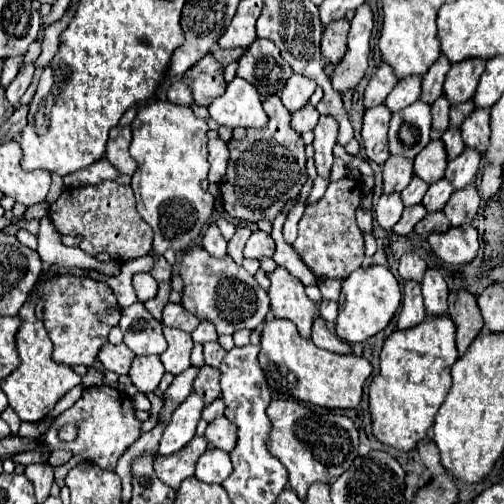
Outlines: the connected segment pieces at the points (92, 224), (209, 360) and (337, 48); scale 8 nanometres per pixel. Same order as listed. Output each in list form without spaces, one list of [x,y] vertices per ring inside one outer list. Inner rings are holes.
[[[112,180],[100,182],[96,186],[66,188],[62,196],[54,204],[50,204],[50,218],[60,234],[82,234],[84,240],[80,248],[92,256],[104,252],[112,260],[124,264],[128,260],[146,256],[152,248],[152,230],[136,210],[132,186],[124,186]]]
[[[218,340],[204,344],[204,362],[208,366],[219,368],[224,356],[226,356],[226,350],[222,350],[222,346],[218,344]]]
[[[338,20],[338,22],[332,22],[330,26],[324,28],[322,54],[326,56],[328,62],[338,64],[346,56],[348,30],[350,30],[350,22],[348,20]]]

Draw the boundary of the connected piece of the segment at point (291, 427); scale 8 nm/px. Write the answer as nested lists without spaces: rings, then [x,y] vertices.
[[[272,400],[266,414],[272,420],[268,450],[284,464],[290,488],[296,490],[302,500],[314,482],[334,482],[358,456],[358,430],[354,422],[334,410],[306,406],[292,400]]]

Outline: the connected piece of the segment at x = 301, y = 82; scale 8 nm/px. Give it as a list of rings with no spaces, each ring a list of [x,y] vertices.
[[[292,74],[292,78],[286,82],[286,86],[282,90],[282,104],[290,112],[296,112],[296,110],[300,110],[302,106],[308,104],[310,96],[314,94],[314,90],[316,90],[314,80],[298,76],[298,74]]]

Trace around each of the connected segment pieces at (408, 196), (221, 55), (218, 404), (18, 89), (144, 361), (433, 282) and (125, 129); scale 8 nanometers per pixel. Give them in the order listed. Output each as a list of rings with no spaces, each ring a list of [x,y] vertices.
[[[414,176],[412,182],[402,190],[402,200],[404,200],[404,204],[406,204],[406,206],[414,206],[414,204],[422,202],[426,190],[428,190],[428,184],[422,182],[418,176]]]
[[[218,48],[218,50],[214,50],[212,54],[214,54],[214,58],[216,58],[222,66],[228,66],[230,62],[236,62],[244,52],[246,52],[244,48],[232,48],[232,50],[222,50],[222,48]]]
[[[216,398],[212,404],[208,404],[206,406],[206,410],[202,412],[202,418],[206,420],[206,422],[212,422],[214,418],[218,418],[218,416],[224,416],[224,402],[222,402],[222,398]]]
[[[30,64],[30,66],[26,66],[22,72],[18,72],[18,76],[12,80],[12,84],[6,88],[6,98],[8,98],[8,102],[10,104],[18,104],[20,102],[20,98],[22,98],[22,94],[26,92],[26,88],[30,86],[30,82],[32,82],[32,78],[34,78],[34,66]]]
[[[136,356],[130,368],[132,384],[138,388],[138,392],[154,392],[164,376],[164,366],[160,356]]]
[[[428,268],[422,280],[422,296],[428,316],[440,316],[448,310],[448,288],[440,268]]]
[[[114,126],[114,130],[110,130],[110,138],[106,146],[106,160],[110,160],[110,164],[114,164],[122,174],[132,176],[138,166],[128,152],[130,138],[132,138],[130,126]]]

